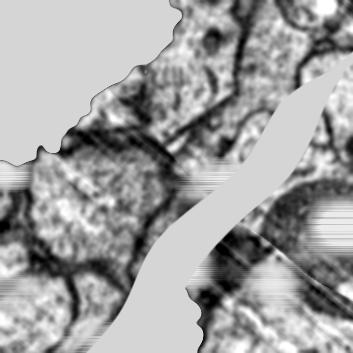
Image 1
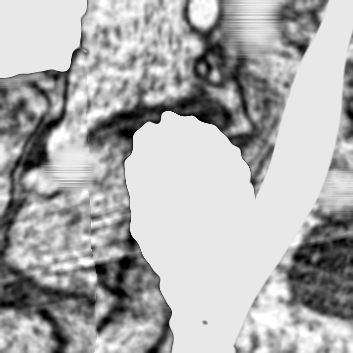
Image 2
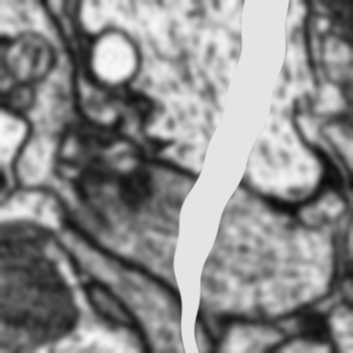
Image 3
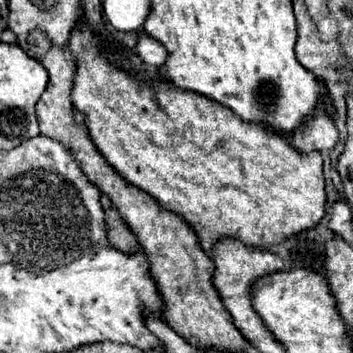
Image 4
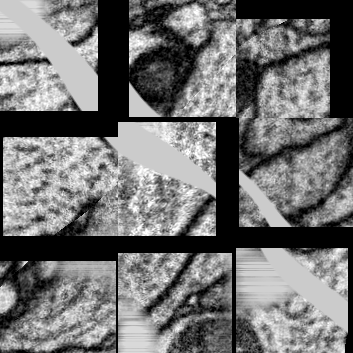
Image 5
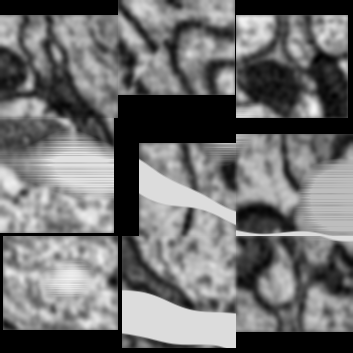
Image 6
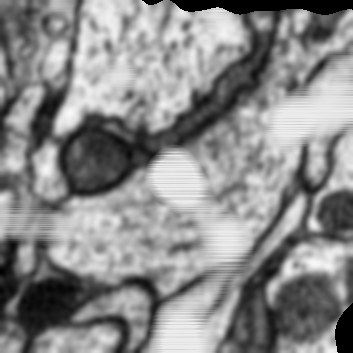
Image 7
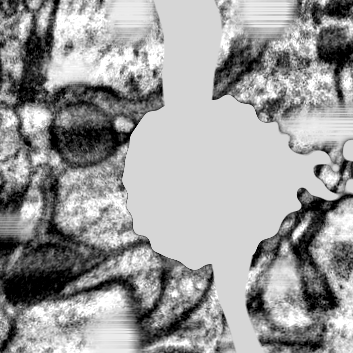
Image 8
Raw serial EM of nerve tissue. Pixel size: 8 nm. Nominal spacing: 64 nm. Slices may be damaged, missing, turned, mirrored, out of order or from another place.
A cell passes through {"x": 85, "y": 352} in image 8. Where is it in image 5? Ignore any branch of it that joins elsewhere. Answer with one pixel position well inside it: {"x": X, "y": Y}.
{"x": 292, "y": 99}

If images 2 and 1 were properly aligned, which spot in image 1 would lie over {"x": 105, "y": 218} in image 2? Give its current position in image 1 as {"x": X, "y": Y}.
{"x": 129, "y": 210}

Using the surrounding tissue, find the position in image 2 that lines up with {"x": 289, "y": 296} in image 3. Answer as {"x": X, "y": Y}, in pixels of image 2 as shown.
{"x": 48, "y": 262}

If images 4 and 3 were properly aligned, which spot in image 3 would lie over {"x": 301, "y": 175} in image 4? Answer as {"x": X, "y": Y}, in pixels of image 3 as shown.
{"x": 308, "y": 243}

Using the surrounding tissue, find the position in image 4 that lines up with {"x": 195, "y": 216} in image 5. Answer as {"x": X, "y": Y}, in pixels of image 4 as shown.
{"x": 172, "y": 216}

